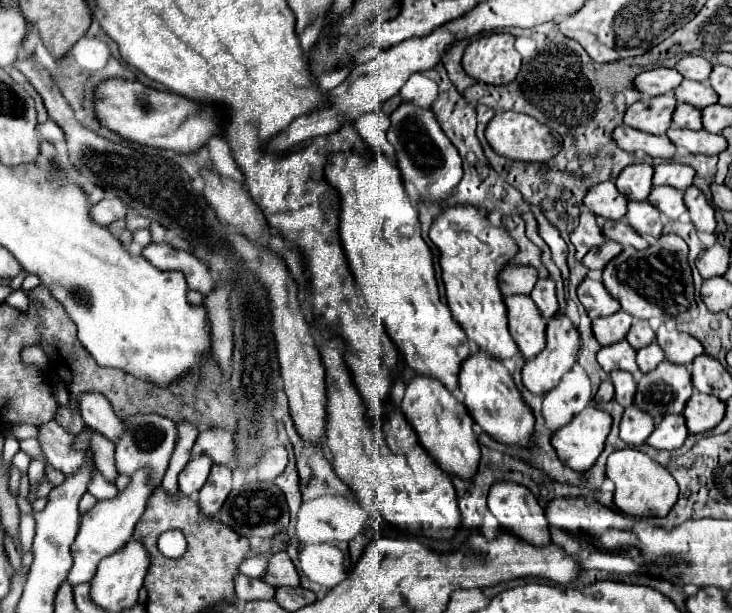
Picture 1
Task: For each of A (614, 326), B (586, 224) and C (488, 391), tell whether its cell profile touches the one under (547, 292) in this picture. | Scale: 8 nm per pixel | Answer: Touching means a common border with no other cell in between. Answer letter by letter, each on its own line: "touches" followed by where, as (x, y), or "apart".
A: apart
B: apart
C: apart

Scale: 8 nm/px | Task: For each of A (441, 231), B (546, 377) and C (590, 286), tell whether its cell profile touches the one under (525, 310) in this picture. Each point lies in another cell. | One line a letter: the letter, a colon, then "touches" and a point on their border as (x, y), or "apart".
A: touches (508, 325)
B: touches (543, 346)
C: apart

